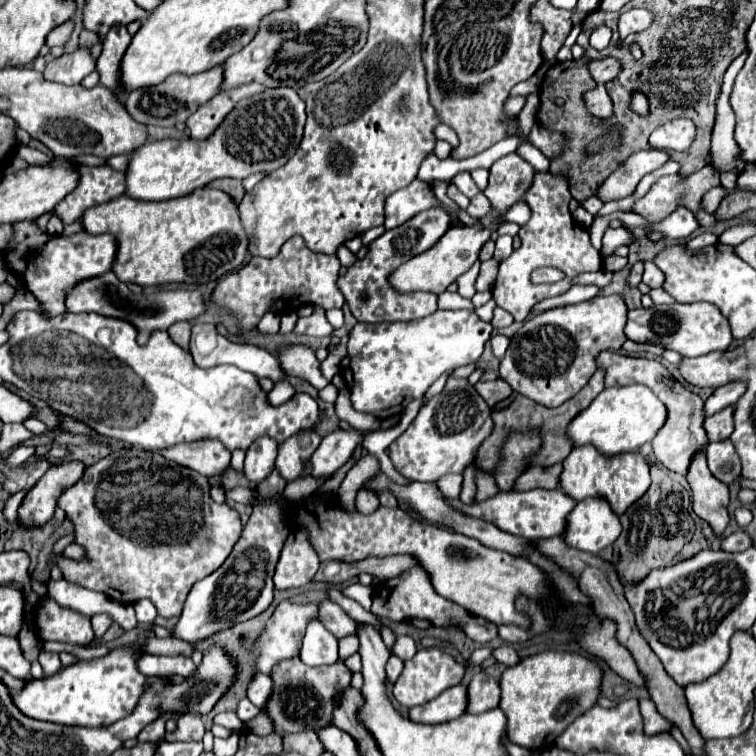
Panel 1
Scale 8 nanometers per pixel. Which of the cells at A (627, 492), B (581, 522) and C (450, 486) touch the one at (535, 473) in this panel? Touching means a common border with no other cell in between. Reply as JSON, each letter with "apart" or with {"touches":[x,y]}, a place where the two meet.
{"A":{"touches":[560,474]},"B":"apart","C":"apart"}

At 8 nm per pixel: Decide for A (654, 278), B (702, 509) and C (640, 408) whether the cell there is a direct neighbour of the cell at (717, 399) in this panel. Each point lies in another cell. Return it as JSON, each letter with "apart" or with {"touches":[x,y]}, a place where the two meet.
{"A":"apart","B":"apart","C":"apart"}

